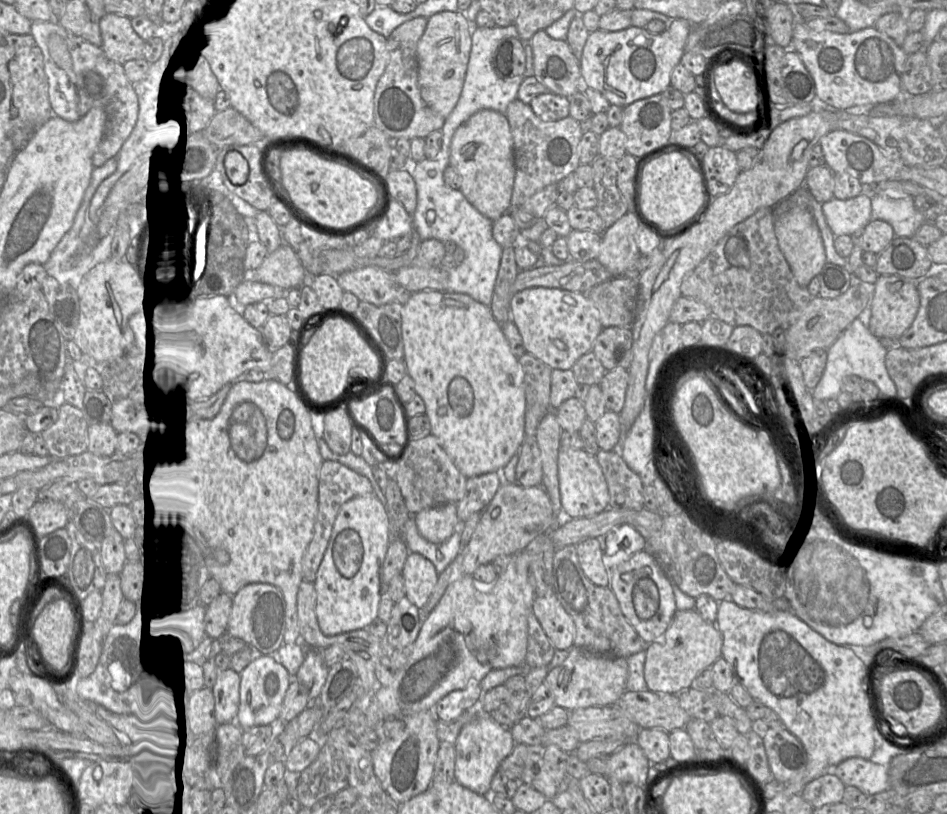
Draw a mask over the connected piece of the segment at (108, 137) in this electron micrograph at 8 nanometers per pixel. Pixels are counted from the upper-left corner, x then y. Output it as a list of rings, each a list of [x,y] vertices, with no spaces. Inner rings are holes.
[[[58,19],[34,20],[31,32],[43,54],[44,70],[48,79],[48,95],[56,116],[75,122],[85,116],[94,107],[105,109],[107,120],[104,134],[92,157],[92,165],[102,166],[110,158],[116,157],[126,139],[131,134],[138,117],[138,97],[125,75],[123,65],[108,58],[101,46],[74,34],[59,24]],[[57,33],[67,43],[73,60],[73,69],[66,72],[61,69],[49,53],[47,40],[50,34]]]

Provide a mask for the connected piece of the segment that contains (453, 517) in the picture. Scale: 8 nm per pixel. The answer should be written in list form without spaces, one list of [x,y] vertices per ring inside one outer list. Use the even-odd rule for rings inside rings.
[[[456,503],[426,508],[412,517],[420,535],[434,544],[447,540],[460,525]]]

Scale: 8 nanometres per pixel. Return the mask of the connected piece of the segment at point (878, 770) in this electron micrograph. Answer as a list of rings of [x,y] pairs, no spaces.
[[[852,757],[842,761],[831,771],[845,786],[854,786],[866,796],[888,790],[887,764],[877,764],[870,759]]]

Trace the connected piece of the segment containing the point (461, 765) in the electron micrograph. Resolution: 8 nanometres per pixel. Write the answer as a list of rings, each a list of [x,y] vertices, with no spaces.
[[[490,714],[479,715],[463,726],[454,744],[455,781],[477,794],[490,796],[493,776],[501,762],[511,754],[515,745],[510,729],[498,724]]]

